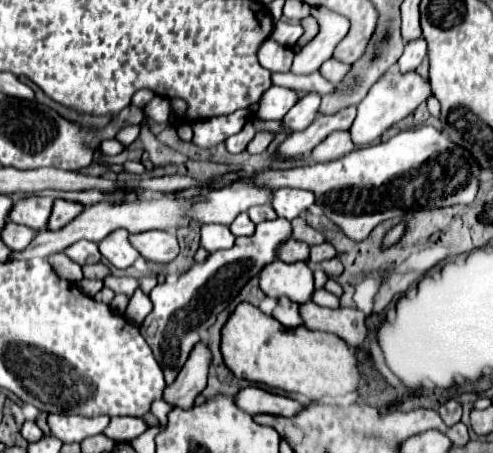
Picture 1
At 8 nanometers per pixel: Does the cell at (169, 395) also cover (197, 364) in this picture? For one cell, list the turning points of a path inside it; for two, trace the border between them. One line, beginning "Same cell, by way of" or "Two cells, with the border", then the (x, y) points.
Same cell, by way of (187, 385)

